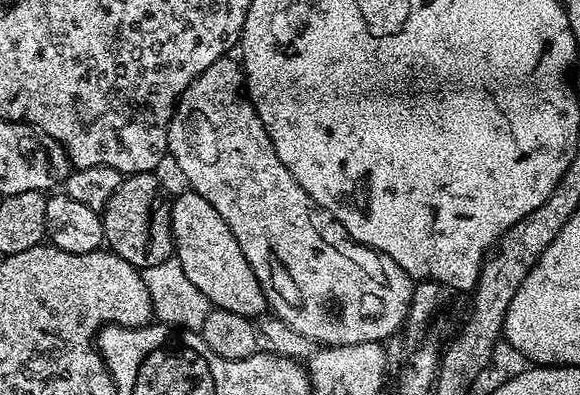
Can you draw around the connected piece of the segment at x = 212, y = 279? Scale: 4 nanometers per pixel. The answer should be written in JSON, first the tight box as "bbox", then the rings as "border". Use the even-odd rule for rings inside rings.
{"bbox":[171,189,269,317],"border":[[[190,189],[184,192],[179,200],[171,203],[171,231],[175,234],[174,254],[181,269],[215,307],[248,317],[262,316],[269,307],[267,296],[259,284],[255,270],[241,251],[237,237],[229,229],[221,213],[217,213],[217,209],[209,205],[209,201],[205,201],[205,197]]]}

